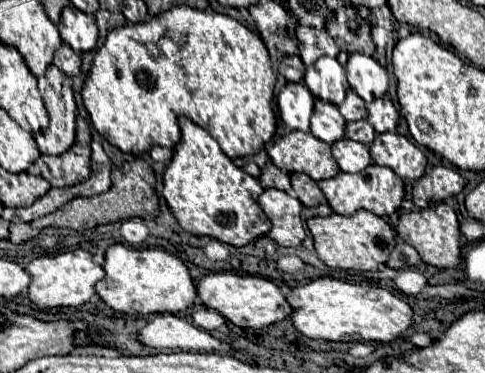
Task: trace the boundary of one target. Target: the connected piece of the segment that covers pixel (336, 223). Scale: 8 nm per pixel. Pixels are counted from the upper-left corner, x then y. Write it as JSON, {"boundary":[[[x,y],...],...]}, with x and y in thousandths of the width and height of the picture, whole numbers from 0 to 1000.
{"boundary":[[[734,566],[726,582],[680,576],[680,582],[643,582],[631,592],[656,689],[689,721],[730,721],[730,727],[779,727],[784,710],[800,700],[804,673],[812,668],[816,625],[812,614],[779,576],[763,566]]]}

